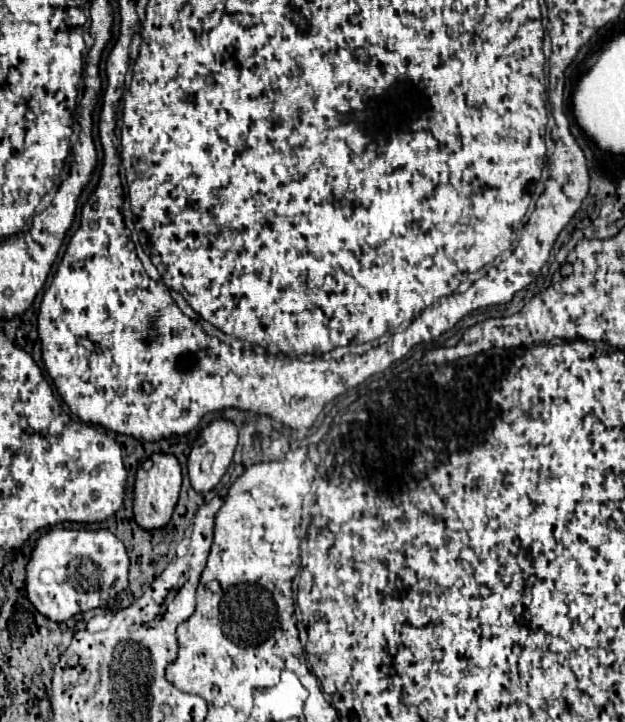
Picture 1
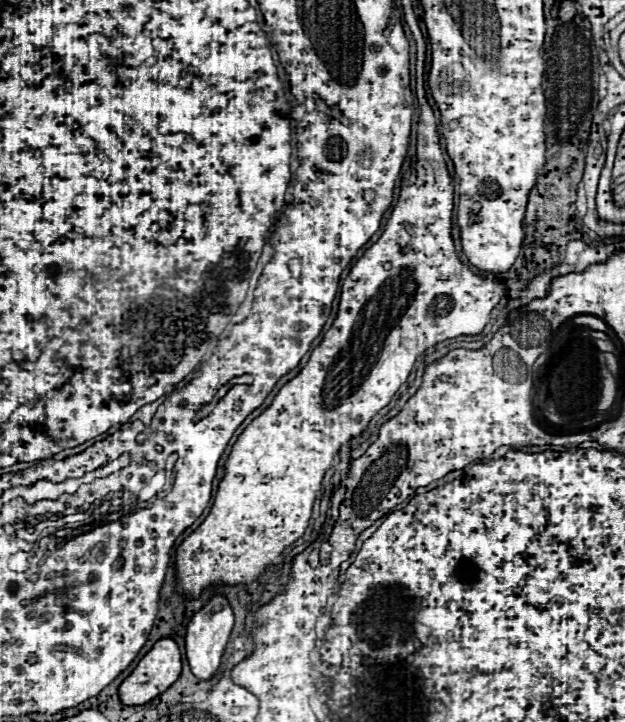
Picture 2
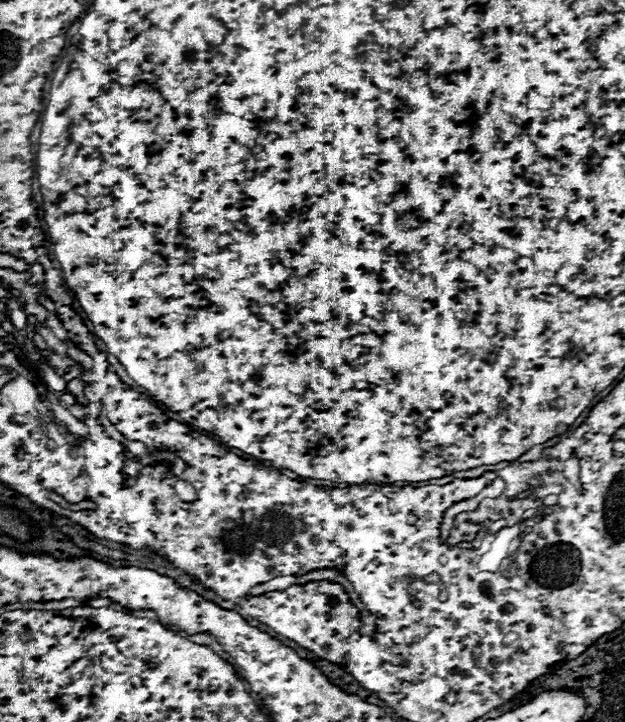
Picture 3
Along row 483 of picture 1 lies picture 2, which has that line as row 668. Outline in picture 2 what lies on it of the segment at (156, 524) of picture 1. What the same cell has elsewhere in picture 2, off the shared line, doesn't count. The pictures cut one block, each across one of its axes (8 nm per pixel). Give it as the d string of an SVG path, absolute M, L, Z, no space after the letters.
M162 638L138 662L134 672L120 684L120 700L126 706L142 706L158 698L180 678L180 650L172 638Z

